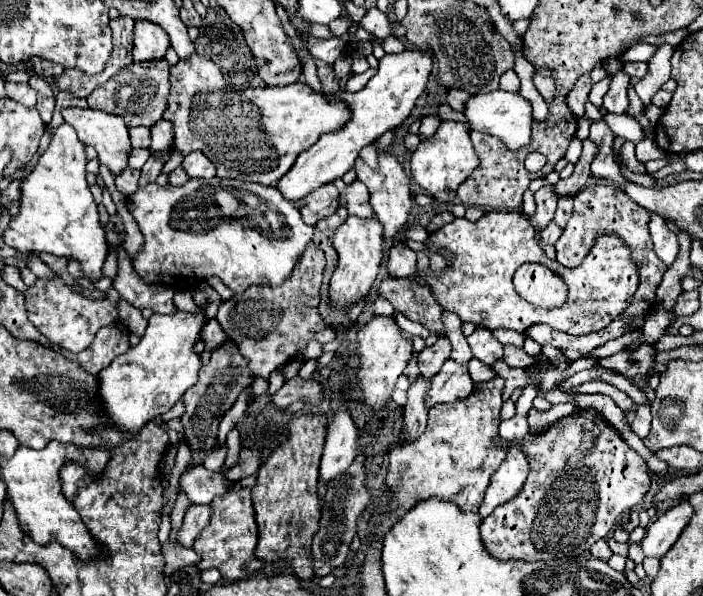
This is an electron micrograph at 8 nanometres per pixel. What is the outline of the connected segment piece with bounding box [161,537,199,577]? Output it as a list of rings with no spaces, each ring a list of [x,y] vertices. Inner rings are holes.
[[[171,537],[163,543],[161,553],[163,553],[163,557],[165,557],[165,569],[163,569],[163,575],[165,575],[165,577],[171,577],[175,571],[183,571],[185,567],[189,567],[189,563],[195,565],[195,563],[199,561],[193,549],[181,547],[181,545],[179,545],[175,539],[171,539]]]

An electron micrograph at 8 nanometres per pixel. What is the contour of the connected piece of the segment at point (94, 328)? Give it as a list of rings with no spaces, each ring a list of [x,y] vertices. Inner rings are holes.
[[[57,273],[51,279],[37,279],[37,283],[25,291],[29,321],[51,343],[65,347],[67,351],[73,351],[73,353],[87,349],[101,327],[115,323],[119,319],[119,313],[117,313],[119,301],[121,301],[119,293],[105,293],[105,299],[97,299],[97,301],[91,301],[83,295],[75,295],[75,291],[67,283],[63,283],[61,275]]]

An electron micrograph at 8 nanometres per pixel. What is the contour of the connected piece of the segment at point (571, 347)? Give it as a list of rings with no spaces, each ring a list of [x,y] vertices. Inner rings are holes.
[[[589,185],[589,187],[581,189],[573,199],[573,217],[569,219],[563,235],[555,243],[557,261],[565,267],[579,267],[581,261],[585,259],[585,253],[589,253],[589,249],[593,247],[597,235],[617,233],[621,237],[621,241],[629,247],[633,261],[639,267],[637,293],[635,293],[633,301],[629,303],[629,307],[609,327],[605,327],[597,333],[589,333],[589,335],[583,335],[583,337],[571,337],[571,335],[565,335],[565,333],[559,333],[555,329],[547,327],[547,325],[533,325],[533,327],[527,329],[527,335],[533,341],[537,341],[539,345],[553,345],[553,347],[561,349],[565,353],[565,357],[569,361],[573,361],[573,359],[579,359],[581,355],[593,351],[595,347],[603,345],[605,341],[621,337],[627,331],[639,331],[645,323],[645,315],[655,305],[655,291],[657,291],[657,287],[663,279],[663,273],[667,271],[667,265],[653,251],[653,241],[651,241],[651,235],[649,235],[649,221],[651,221],[651,211],[645,211],[645,207],[633,203],[633,199],[629,199],[629,195],[625,195],[625,191],[621,191],[621,187]],[[631,321],[633,321],[633,329],[629,329]]]

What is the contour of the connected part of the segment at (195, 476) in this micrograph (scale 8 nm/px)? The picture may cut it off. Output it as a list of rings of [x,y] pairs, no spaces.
[[[201,465],[187,469],[181,477],[181,491],[185,491],[187,497],[197,505],[209,505],[215,497],[225,495],[229,487],[231,481],[225,475],[207,471]]]

